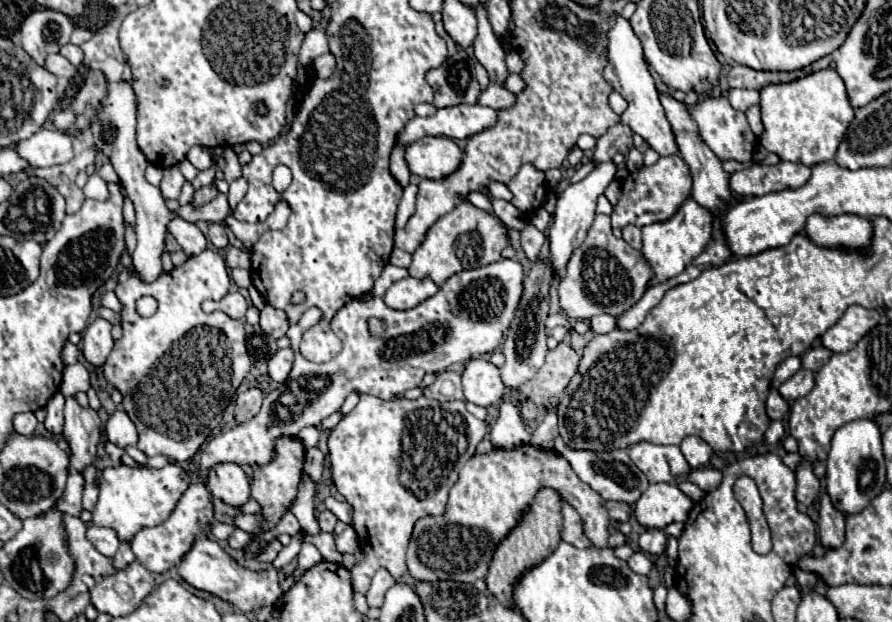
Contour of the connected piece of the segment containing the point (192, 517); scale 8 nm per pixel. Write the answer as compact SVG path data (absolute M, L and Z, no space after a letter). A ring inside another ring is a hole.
M192 483L186 489L186 493L180 497L178 505L174 507L174 513L162 525L156 525L150 529L140 529L134 535L132 551L134 551L136 559L148 571L166 573L168 569L176 567L182 561L182 557L192 549L196 537L210 529L212 517L214 517L214 505L212 505L212 495L210 495L206 483Z

